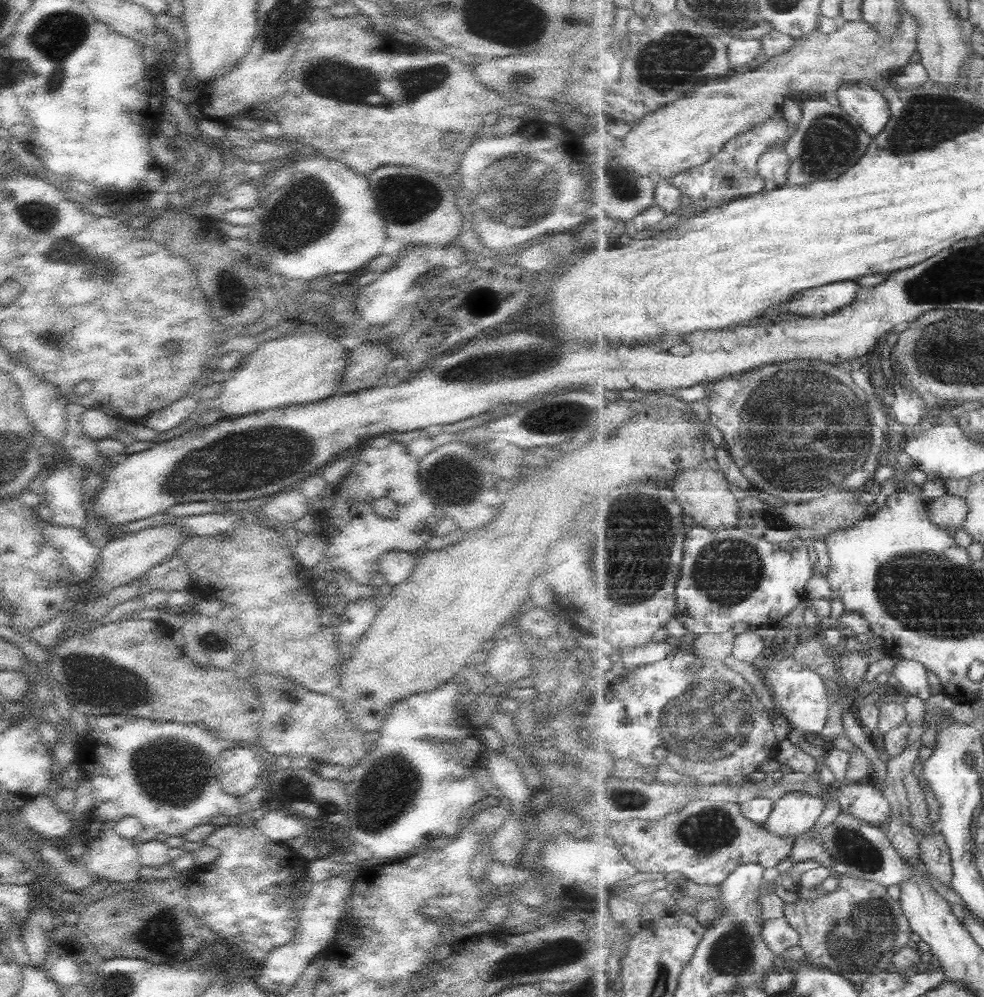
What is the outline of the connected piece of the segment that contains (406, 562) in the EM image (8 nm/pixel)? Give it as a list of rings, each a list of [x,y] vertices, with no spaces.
[[[405,551],[384,552],[379,559],[378,572],[383,575],[387,585],[395,586],[407,580],[417,566],[418,554]]]

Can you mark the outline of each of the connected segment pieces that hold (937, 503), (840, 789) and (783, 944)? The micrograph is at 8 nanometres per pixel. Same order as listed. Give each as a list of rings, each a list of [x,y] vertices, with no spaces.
[[[953,495],[929,499],[925,508],[931,520],[942,529],[953,531],[962,526],[968,515],[968,504],[965,499]]]
[[[871,780],[857,785],[836,784],[832,799],[842,804],[842,813],[856,817],[865,824],[884,828],[892,818],[890,802]]]
[[[785,916],[764,921],[763,935],[775,956],[785,954],[800,941],[800,932],[789,924]]]

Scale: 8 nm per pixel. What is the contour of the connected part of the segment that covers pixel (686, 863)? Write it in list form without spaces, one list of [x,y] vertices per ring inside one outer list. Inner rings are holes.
[[[695,800],[683,810],[657,821],[637,818],[607,824],[605,834],[617,843],[639,872],[680,873],[695,884],[707,886],[720,886],[742,864],[776,867],[781,860],[789,858],[796,843],[793,836],[777,836],[749,820],[737,802],[713,800]]]

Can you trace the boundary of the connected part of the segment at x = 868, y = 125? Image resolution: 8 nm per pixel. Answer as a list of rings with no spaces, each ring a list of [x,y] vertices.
[[[846,84],[836,91],[841,106],[875,138],[889,124],[892,112],[884,94],[866,84]]]

